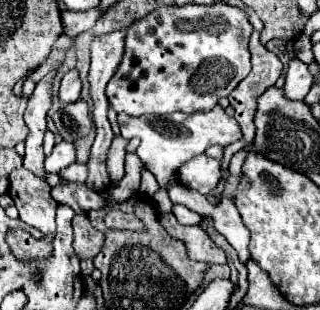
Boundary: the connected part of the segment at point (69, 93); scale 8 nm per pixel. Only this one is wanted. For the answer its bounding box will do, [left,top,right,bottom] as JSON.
[59,69,81,105]

